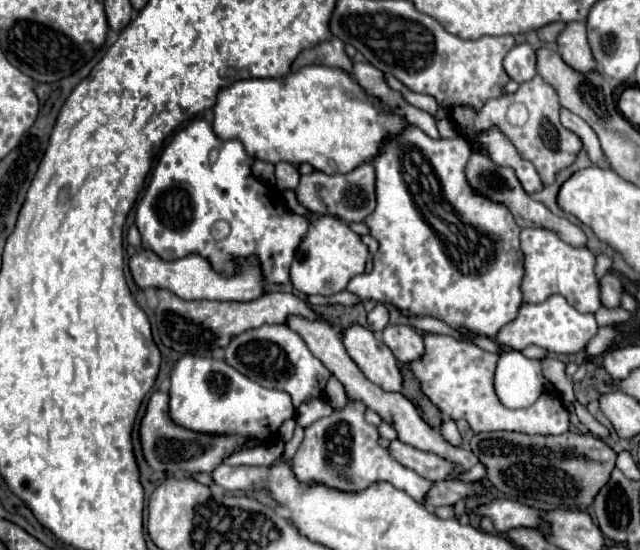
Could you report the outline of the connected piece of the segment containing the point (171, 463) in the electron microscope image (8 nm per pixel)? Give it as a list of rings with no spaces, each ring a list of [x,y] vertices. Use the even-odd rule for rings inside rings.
[[[155,391],[149,397],[147,403],[147,413],[141,419],[139,425],[139,439],[141,439],[141,449],[143,449],[143,457],[147,461],[147,465],[155,471],[163,471],[163,473],[211,473],[221,461],[223,457],[231,455],[233,451],[237,451],[237,447],[241,445],[241,437],[219,437],[219,435],[201,435],[201,433],[193,433],[187,431],[179,425],[175,425],[173,421],[169,421],[169,395]]]

